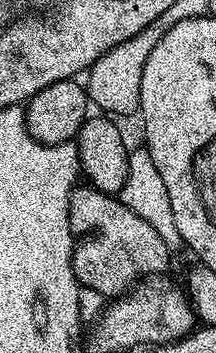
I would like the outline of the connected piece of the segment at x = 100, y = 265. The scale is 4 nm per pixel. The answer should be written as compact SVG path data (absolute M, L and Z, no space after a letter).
M89 184L79 185L70 196L70 231L74 237L72 268L78 277L79 287L86 289L87 286L98 294L107 294L107 299L113 300L133 290L143 280L162 276L158 274L164 273L170 266L172 252L165 246L160 233L147 220L126 207L118 196L105 194Z

